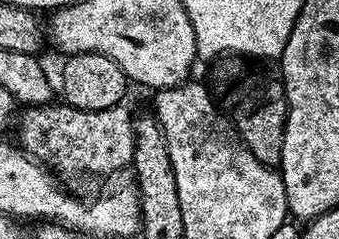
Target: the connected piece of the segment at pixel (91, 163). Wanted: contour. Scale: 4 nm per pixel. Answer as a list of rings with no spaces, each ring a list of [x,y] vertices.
[[[52,102],[24,107],[18,113],[17,124],[18,120],[18,147],[52,173],[75,176],[78,172],[92,172],[95,176],[107,176],[132,167],[135,121],[133,112],[123,104],[109,110],[77,110],[66,102]]]

